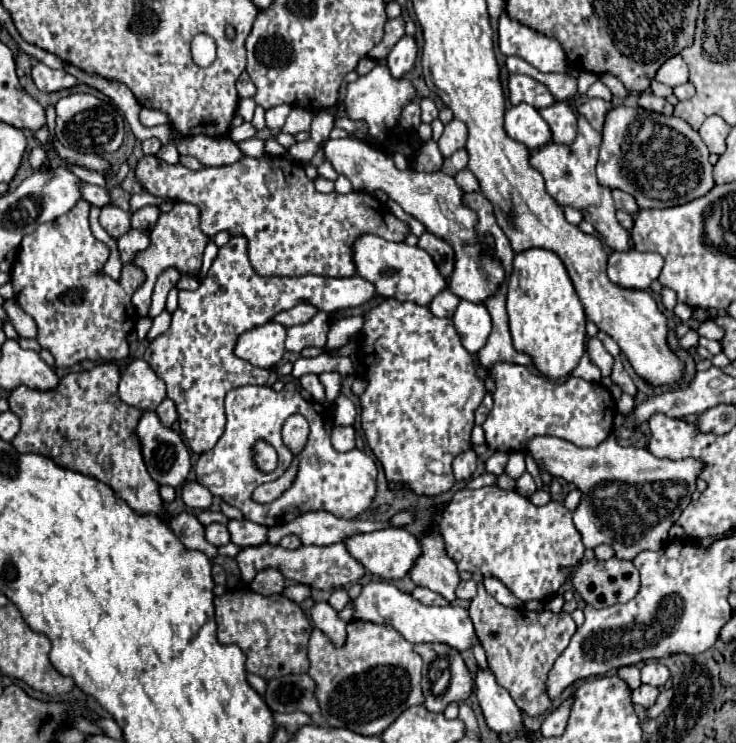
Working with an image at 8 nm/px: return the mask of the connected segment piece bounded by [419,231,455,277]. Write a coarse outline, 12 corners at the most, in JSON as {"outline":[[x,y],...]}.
{"outline":[[425,231],[419,247],[433,257],[443,277],[453,273],[455,253],[443,239]]}

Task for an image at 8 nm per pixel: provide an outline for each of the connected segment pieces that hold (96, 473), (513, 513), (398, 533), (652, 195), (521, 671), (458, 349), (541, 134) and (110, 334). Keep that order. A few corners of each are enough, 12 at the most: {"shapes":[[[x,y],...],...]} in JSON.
{"shapes":[[[115,363],[13,389],[19,453],[163,519]],[[457,491],[437,531],[459,571],[547,603],[585,555],[561,501]],[[405,529],[355,535],[345,545],[369,573],[409,575],[421,545]],[[605,115],[599,183],[641,209],[715,185],[705,143],[679,117]],[[481,581],[469,615],[495,681],[531,717],[575,621],[519,611]],[[365,313],[361,427],[389,489],[441,495],[485,395],[453,321]],[[527,103],[505,113],[509,137],[539,149],[551,141],[547,121]],[[89,203],[25,235],[11,283],[37,341],[65,369],[121,361],[137,325],[131,259],[121,281],[89,229]]]}

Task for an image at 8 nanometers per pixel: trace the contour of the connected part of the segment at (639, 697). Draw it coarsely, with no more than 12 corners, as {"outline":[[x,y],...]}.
{"outline":[[641,685],[633,703],[649,709],[659,695],[657,687]]}

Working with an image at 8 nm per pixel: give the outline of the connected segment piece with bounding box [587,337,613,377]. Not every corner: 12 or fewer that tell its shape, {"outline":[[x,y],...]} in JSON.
{"outline":[[597,337],[587,341],[591,363],[609,377],[613,357]]}

